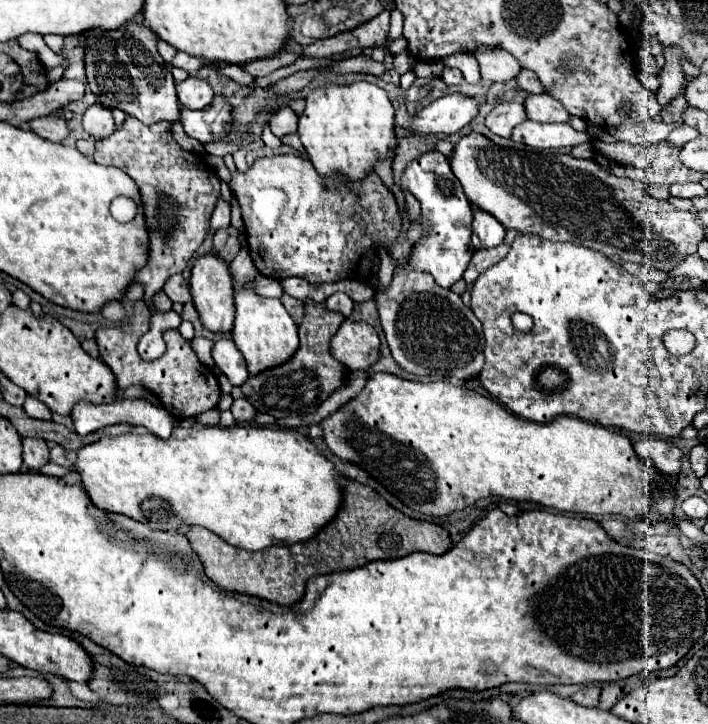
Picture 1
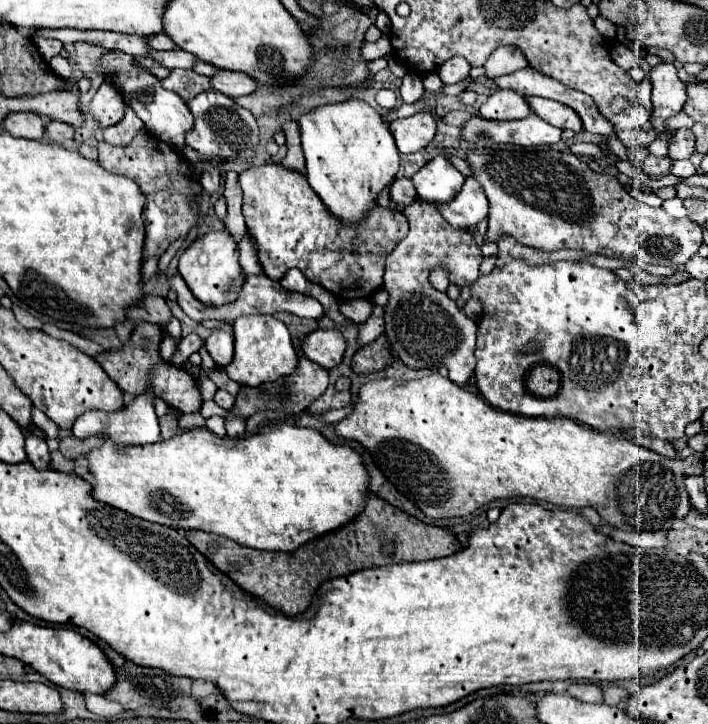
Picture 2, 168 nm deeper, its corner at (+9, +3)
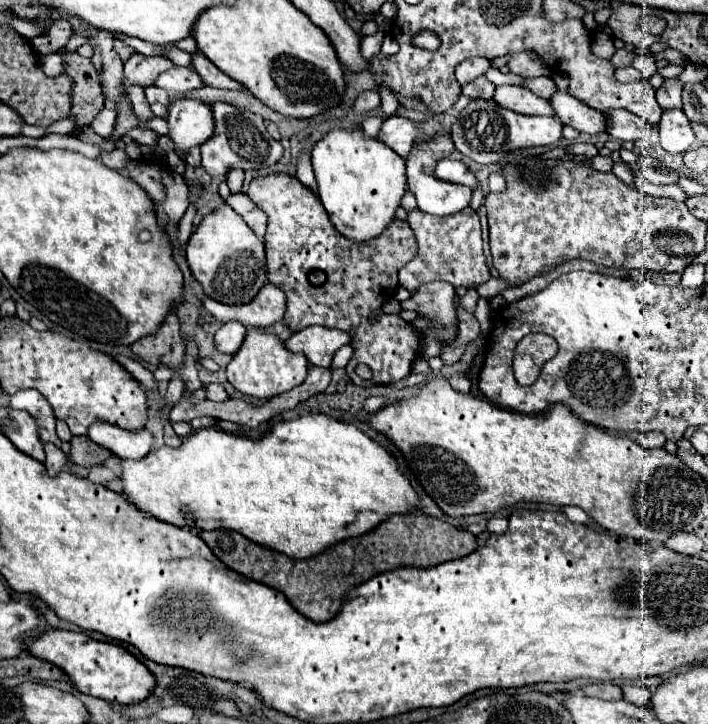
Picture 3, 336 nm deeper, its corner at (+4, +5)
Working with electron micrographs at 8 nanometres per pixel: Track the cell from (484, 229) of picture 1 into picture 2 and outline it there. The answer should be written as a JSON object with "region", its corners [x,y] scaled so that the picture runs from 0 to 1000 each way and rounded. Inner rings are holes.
{"region":[[[671,249],[657,251],[651,265],[640,273],[640,279],[617,285],[617,287],[637,312],[657,315],[657,318],[674,315],[674,309],[679,304],[685,304],[691,296],[691,279],[688,279],[677,251],[671,251]]]}

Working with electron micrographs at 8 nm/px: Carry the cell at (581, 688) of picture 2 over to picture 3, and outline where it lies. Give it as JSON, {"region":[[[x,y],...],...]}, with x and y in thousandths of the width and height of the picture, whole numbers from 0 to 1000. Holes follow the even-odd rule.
{"region":[[[831,945],[831,948],[825,948],[825,959],[850,964],[850,967],[876,967],[879,964],[879,953],[870,945]]]}

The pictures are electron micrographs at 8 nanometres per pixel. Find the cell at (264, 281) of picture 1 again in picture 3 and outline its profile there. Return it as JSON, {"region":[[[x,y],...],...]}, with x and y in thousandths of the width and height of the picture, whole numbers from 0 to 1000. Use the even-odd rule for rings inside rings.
{"region":[[[376,392],[362,412],[353,420],[345,423],[319,423],[311,420],[299,412],[291,412],[285,417],[288,428],[294,434],[299,434],[302,439],[308,439],[311,445],[322,445],[322,442],[336,442],[345,450],[359,450],[359,453],[379,453],[387,450],[390,445],[395,445],[401,439],[401,425],[404,425],[404,409],[395,398]]]}

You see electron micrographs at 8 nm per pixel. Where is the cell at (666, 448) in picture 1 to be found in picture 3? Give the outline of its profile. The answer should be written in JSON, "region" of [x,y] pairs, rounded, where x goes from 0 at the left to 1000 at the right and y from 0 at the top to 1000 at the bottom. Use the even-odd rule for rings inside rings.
{"region":[[[910,597],[910,599],[904,599],[901,610],[910,619],[935,619],[938,610],[941,610],[941,605],[932,597]]]}

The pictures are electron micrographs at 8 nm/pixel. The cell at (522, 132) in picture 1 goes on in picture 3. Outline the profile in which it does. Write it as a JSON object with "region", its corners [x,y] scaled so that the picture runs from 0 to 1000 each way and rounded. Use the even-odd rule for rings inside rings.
{"region":[[[672,135],[650,152],[636,185],[647,210],[653,210],[675,227],[684,227],[681,210],[723,210],[729,204],[777,202],[788,196],[794,191],[794,171],[788,163],[780,160],[740,160],[718,149],[706,149],[706,144],[701,144],[698,138]]]}

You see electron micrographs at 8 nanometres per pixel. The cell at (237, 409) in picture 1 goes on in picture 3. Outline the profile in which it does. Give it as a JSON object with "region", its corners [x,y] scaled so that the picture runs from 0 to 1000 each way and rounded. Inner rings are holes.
{"region":[[[291,530],[288,539],[291,539],[291,550],[297,550],[297,552],[319,552],[322,550],[319,539],[311,530]]]}

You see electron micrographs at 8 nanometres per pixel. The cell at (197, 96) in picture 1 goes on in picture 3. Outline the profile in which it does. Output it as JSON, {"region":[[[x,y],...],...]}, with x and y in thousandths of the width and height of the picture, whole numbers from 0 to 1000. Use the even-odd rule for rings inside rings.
{"region":[[[246,91],[243,97],[237,97],[220,108],[220,119],[232,122],[237,127],[266,127],[266,124],[285,122],[288,113],[271,94]]]}

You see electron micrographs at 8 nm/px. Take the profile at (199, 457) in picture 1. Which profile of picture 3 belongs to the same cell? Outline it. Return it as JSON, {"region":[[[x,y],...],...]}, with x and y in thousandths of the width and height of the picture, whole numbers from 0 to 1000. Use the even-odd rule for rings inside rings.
{"region":[[[432,572],[432,575],[424,575],[418,580],[393,583],[379,599],[376,598],[364,606],[325,599],[325,597],[316,597],[311,591],[277,594],[274,599],[257,605],[254,619],[229,616],[229,619],[212,624],[209,630],[203,630],[201,635],[172,635],[172,666],[175,666],[175,677],[178,677],[175,685],[181,693],[192,696],[192,702],[198,702],[201,707],[215,710],[237,724],[268,727],[268,729],[282,729],[282,732],[305,732],[305,729],[333,732],[342,740],[347,740],[350,746],[359,746],[362,751],[376,754],[381,760],[398,762],[415,773],[441,771],[441,768],[452,765],[455,760],[466,757],[469,751],[477,751],[480,746],[489,746],[497,740],[511,740],[514,735],[525,735],[525,729],[531,729],[531,724],[540,724],[548,713],[576,710],[576,707],[590,704],[590,682],[582,674],[579,663],[565,652],[559,633],[542,616],[537,616],[523,602],[517,602],[508,591],[503,591],[500,586],[480,583],[480,580],[460,575],[460,572]]]}

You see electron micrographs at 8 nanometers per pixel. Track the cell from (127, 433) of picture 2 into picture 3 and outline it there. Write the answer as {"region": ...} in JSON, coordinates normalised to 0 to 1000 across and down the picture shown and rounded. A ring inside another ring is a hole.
{"region":[[[133,583],[124,594],[124,605],[172,635],[203,633],[215,619],[215,599],[209,594],[181,597],[153,583]]]}

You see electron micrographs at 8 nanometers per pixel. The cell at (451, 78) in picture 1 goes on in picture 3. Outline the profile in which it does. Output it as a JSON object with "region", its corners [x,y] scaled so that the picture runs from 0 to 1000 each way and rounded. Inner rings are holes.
{"region":[[[667,80],[667,83],[655,83],[653,88],[644,91],[644,110],[650,116],[661,116],[675,105],[684,105],[686,97],[692,94],[692,83],[684,80]]]}

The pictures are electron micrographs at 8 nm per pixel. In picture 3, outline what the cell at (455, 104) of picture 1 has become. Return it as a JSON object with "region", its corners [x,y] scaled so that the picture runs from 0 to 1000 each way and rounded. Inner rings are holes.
{"region":[[[551,160],[542,166],[531,191],[537,196],[548,199],[548,204],[554,204],[562,215],[573,218],[576,210],[582,207],[582,202],[599,191],[599,182],[590,177],[588,169],[582,169],[576,163]]]}

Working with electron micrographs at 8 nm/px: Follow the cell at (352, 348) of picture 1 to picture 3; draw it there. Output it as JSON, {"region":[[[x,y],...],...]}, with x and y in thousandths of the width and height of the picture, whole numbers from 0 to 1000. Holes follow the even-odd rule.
{"region":[[[435,450],[401,472],[410,486],[427,486],[441,506],[458,508],[466,506],[472,486],[486,475],[494,475],[494,464],[489,459],[458,450]]]}

